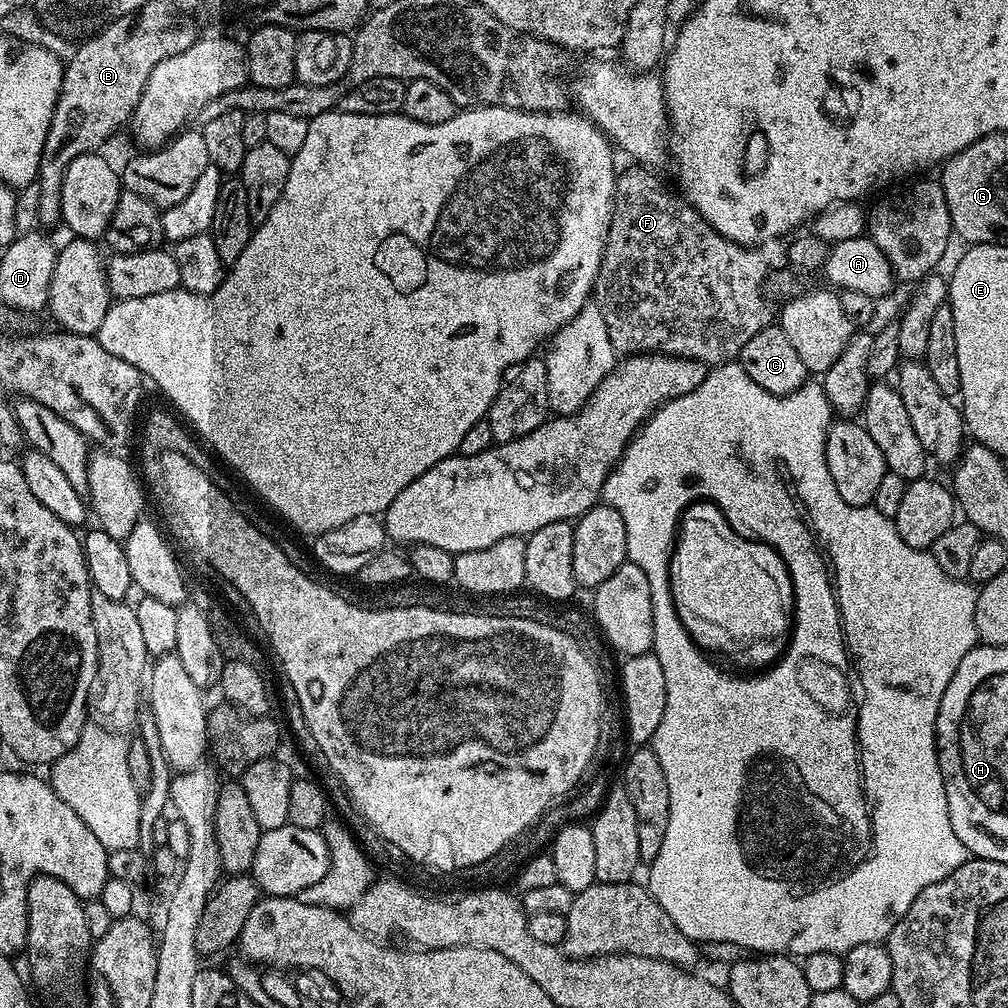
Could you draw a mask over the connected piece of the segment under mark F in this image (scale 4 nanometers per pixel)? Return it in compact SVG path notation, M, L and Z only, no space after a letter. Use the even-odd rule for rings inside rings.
M631 166L632 168L628 168L619 173L616 178L616 198L612 201L612 221L610 222L610 226L608 227L608 233L606 234L606 242L604 243L604 253L602 254L602 262L600 263L600 273L598 274L598 278L596 279L596 286L594 289L594 303L598 306L598 310L602 310L602 322L606 322L606 334L610 334L610 342L614 346L614 350L624 358L629 356L643 356L645 354L659 354L662 356L681 356L686 360L697 360L698 362L702 362L706 366L715 366L718 364L731 364L733 361L739 357L740 351L742 350L742 346L746 346L746 342L750 342L750 338L754 338L754 334L758 334L758 330L762 330L763 328L769 327L773 323L774 320L774 308L772 312L772 308L770 305L764 301L764 279L768 276L768 264L763 260L762 257L759 256L757 249L752 246L745 246L743 244L739 244L738 242L734 242L730 238L726 238L722 234L718 234L718 230L714 230L714 226L712 224L706 223L702 218L702 214L698 214L696 209L692 207L691 204L688 203L687 199L675 196L672 192L667 192L666 189L660 185L660 180L655 176L655 171L649 170L644 166Z

